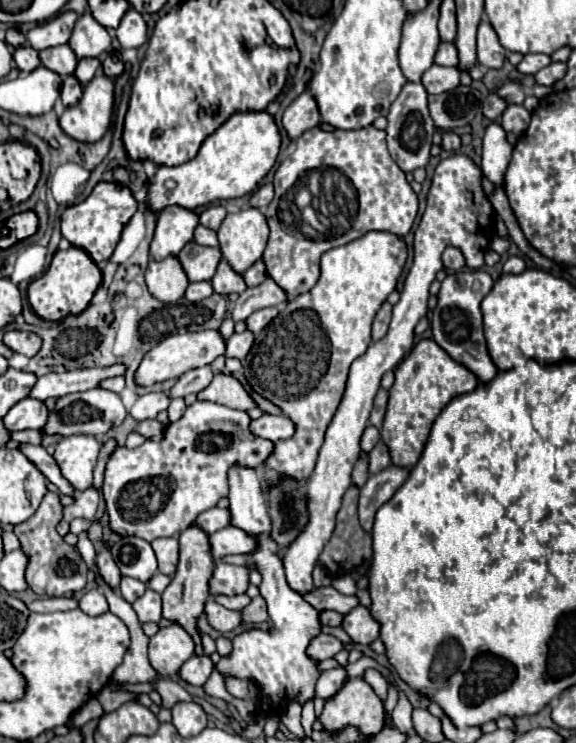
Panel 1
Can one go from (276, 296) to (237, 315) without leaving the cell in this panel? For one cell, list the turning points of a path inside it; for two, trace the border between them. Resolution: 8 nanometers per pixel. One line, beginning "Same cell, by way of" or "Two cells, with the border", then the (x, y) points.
Same cell, by way of (243, 313)

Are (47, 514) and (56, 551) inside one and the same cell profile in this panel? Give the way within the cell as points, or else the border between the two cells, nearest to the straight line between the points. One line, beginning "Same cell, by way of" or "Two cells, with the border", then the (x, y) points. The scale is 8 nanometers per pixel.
Same cell, by way of (52, 533)

